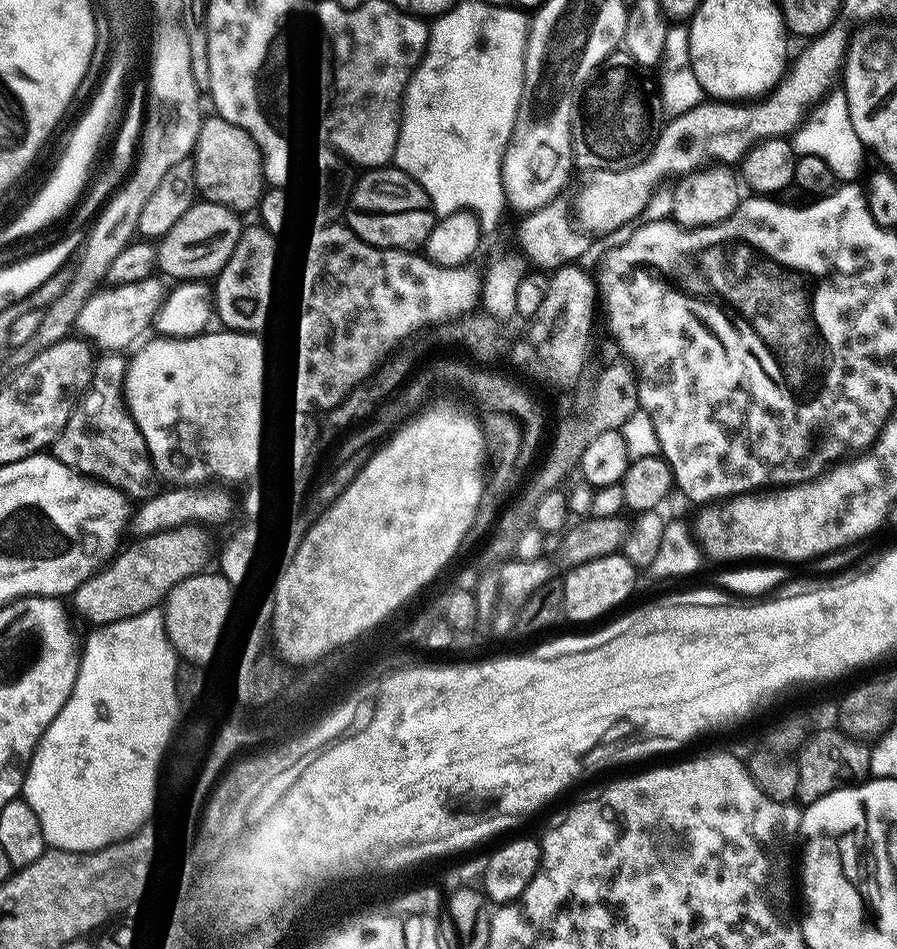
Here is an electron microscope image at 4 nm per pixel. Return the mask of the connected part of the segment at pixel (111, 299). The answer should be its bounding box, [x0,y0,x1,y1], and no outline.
[75,275,166,354]

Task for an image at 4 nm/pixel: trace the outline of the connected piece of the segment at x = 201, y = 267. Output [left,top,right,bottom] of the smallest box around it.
[156,202,242,282]

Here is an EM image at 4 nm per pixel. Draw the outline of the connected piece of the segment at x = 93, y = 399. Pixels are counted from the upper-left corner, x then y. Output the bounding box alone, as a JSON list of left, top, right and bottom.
[50,392,154,501]

